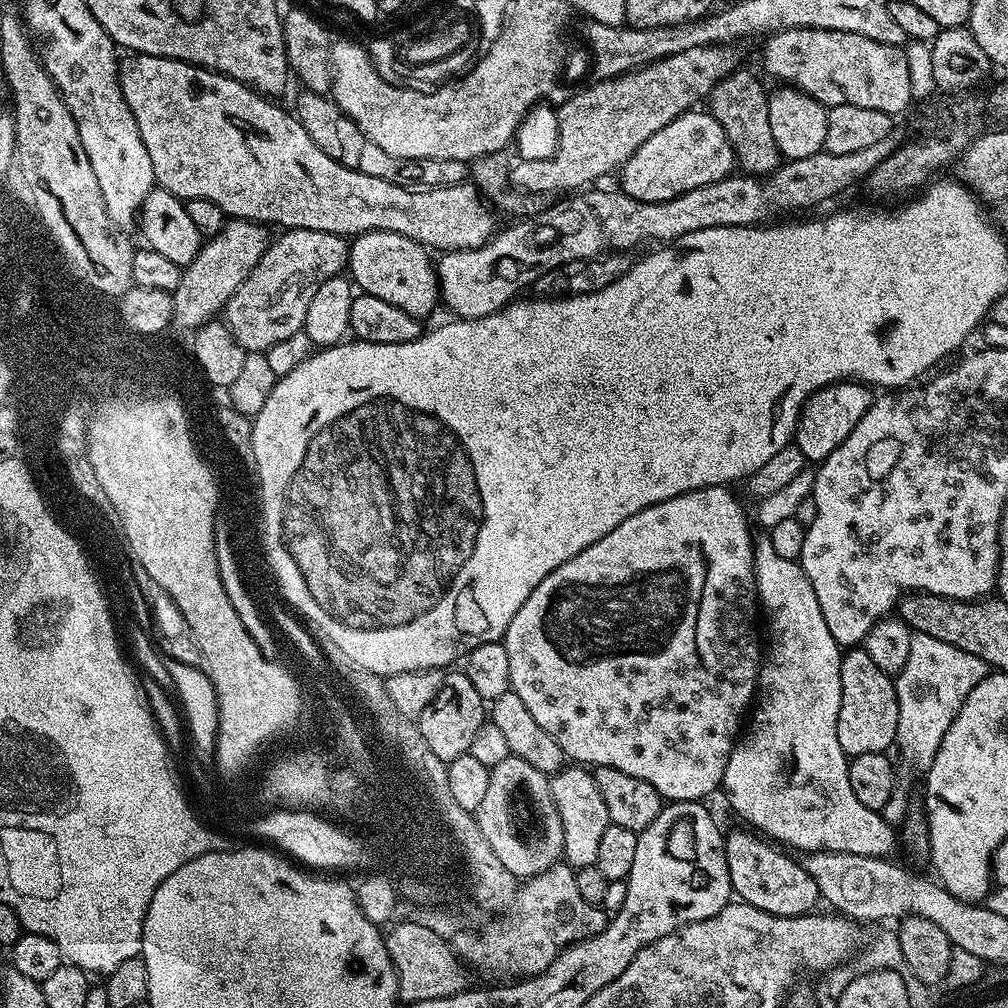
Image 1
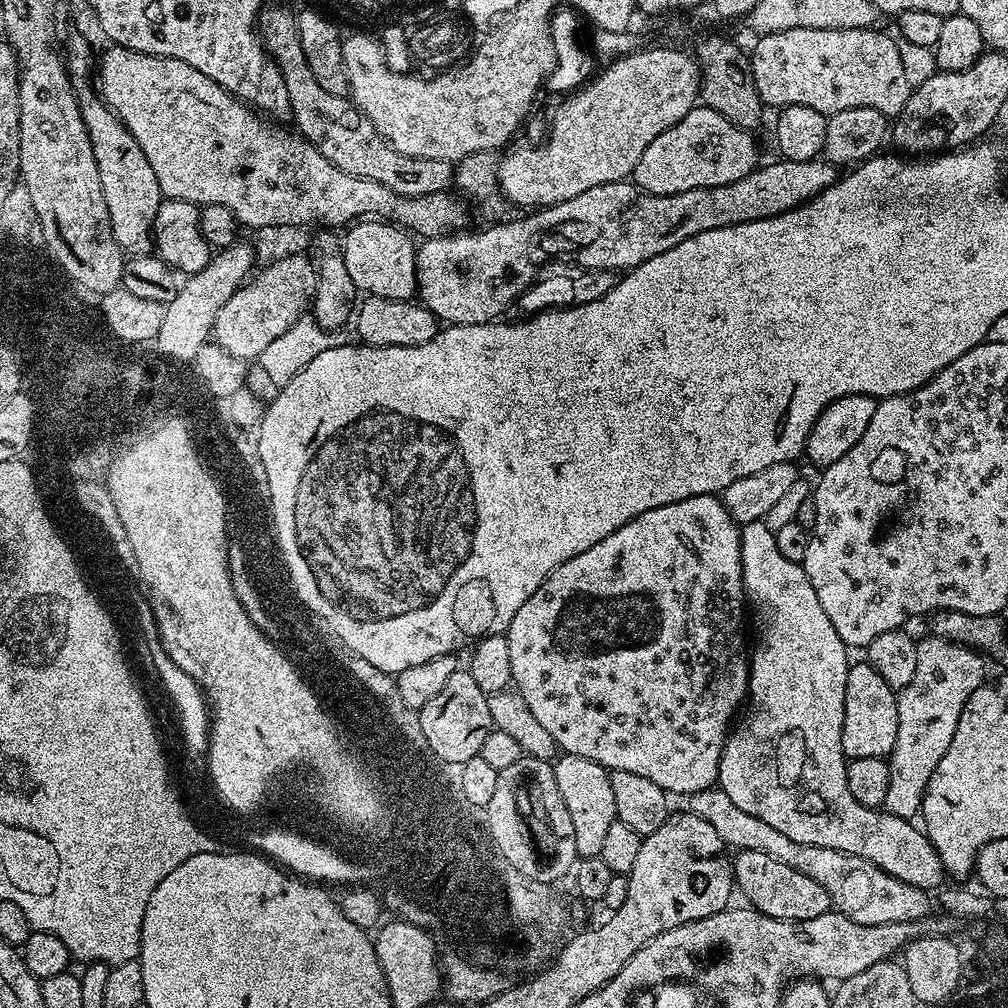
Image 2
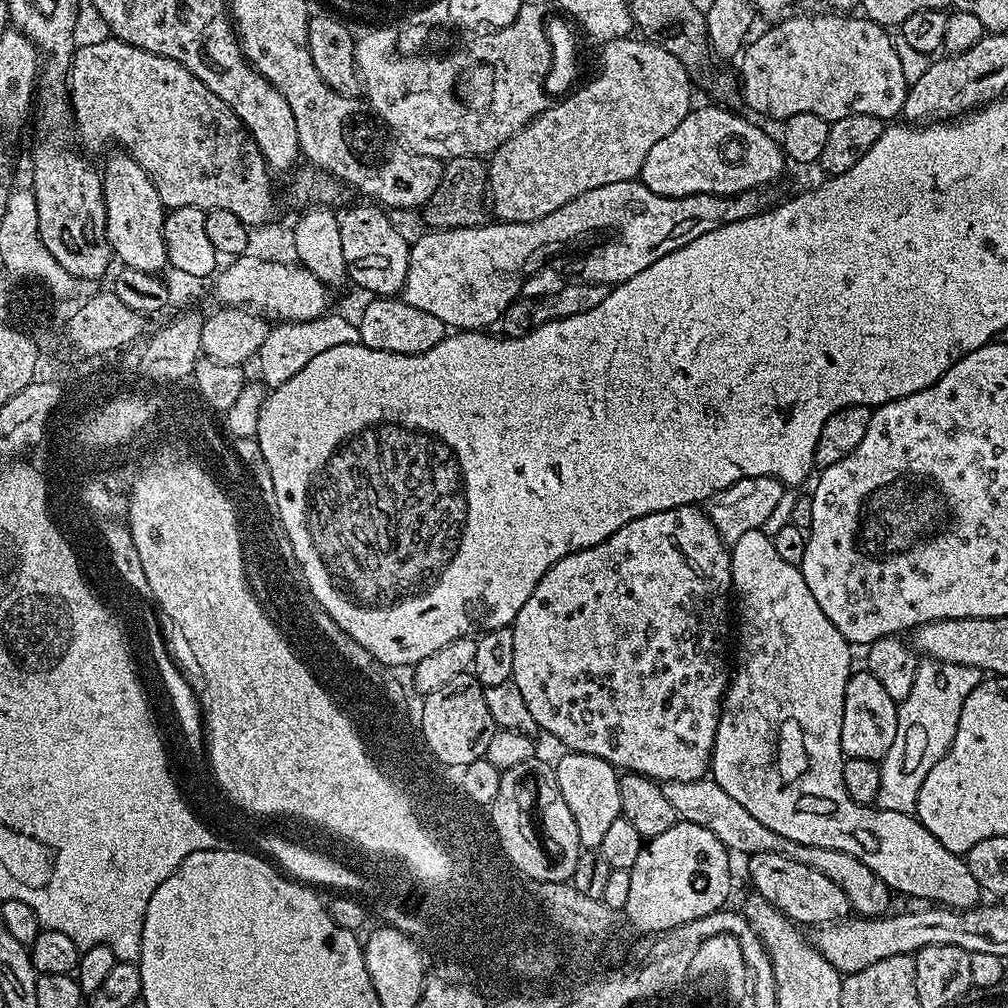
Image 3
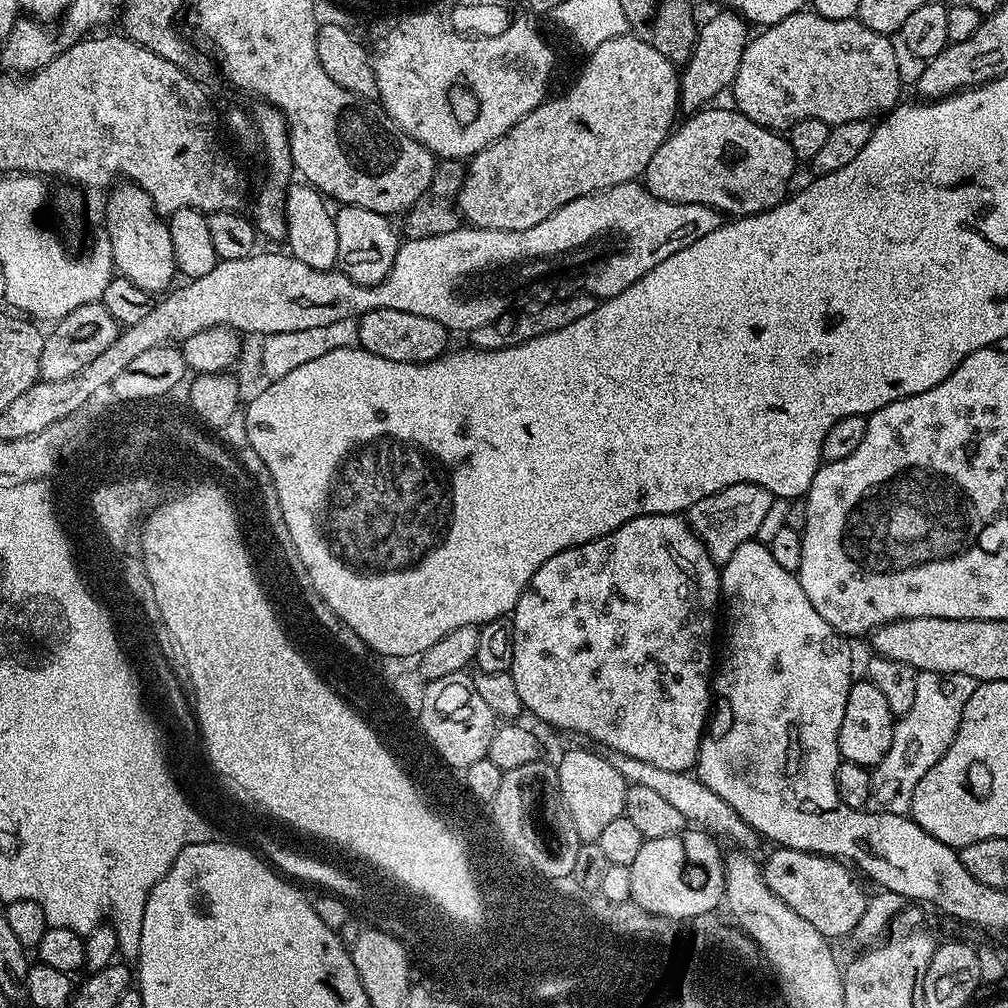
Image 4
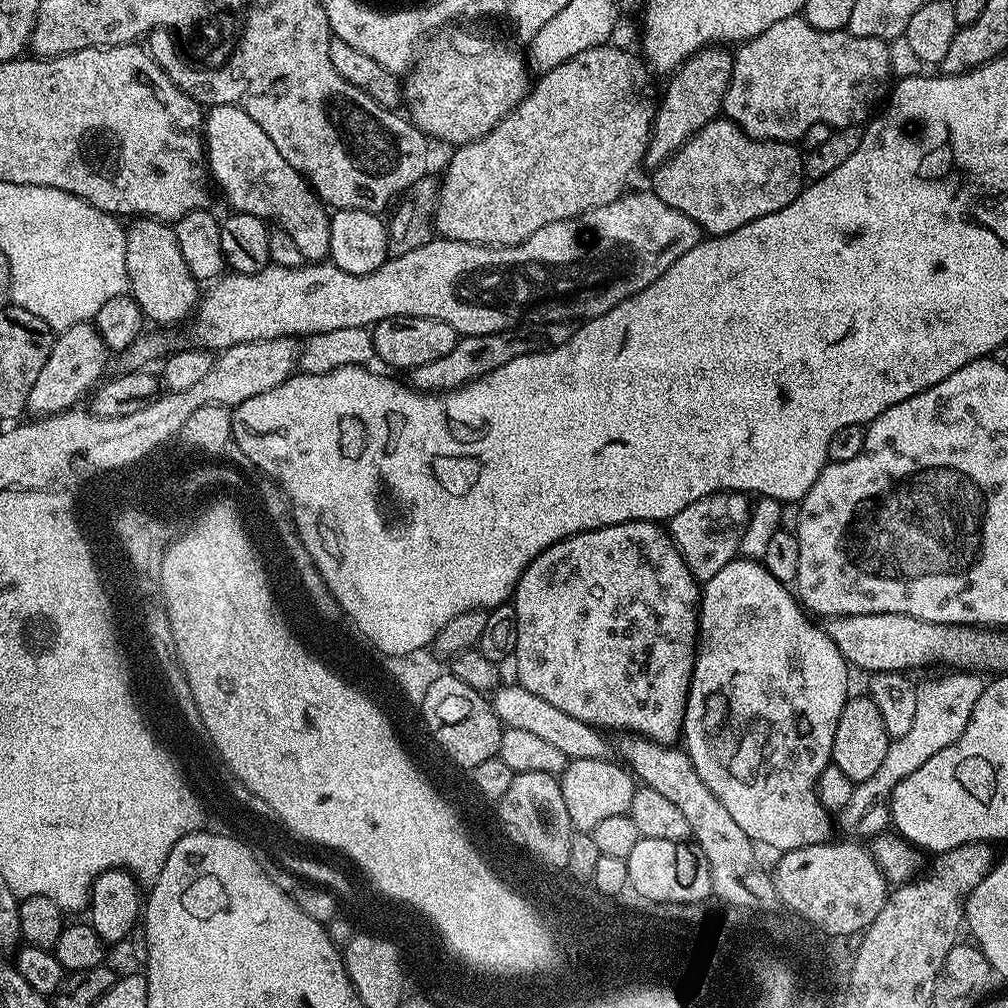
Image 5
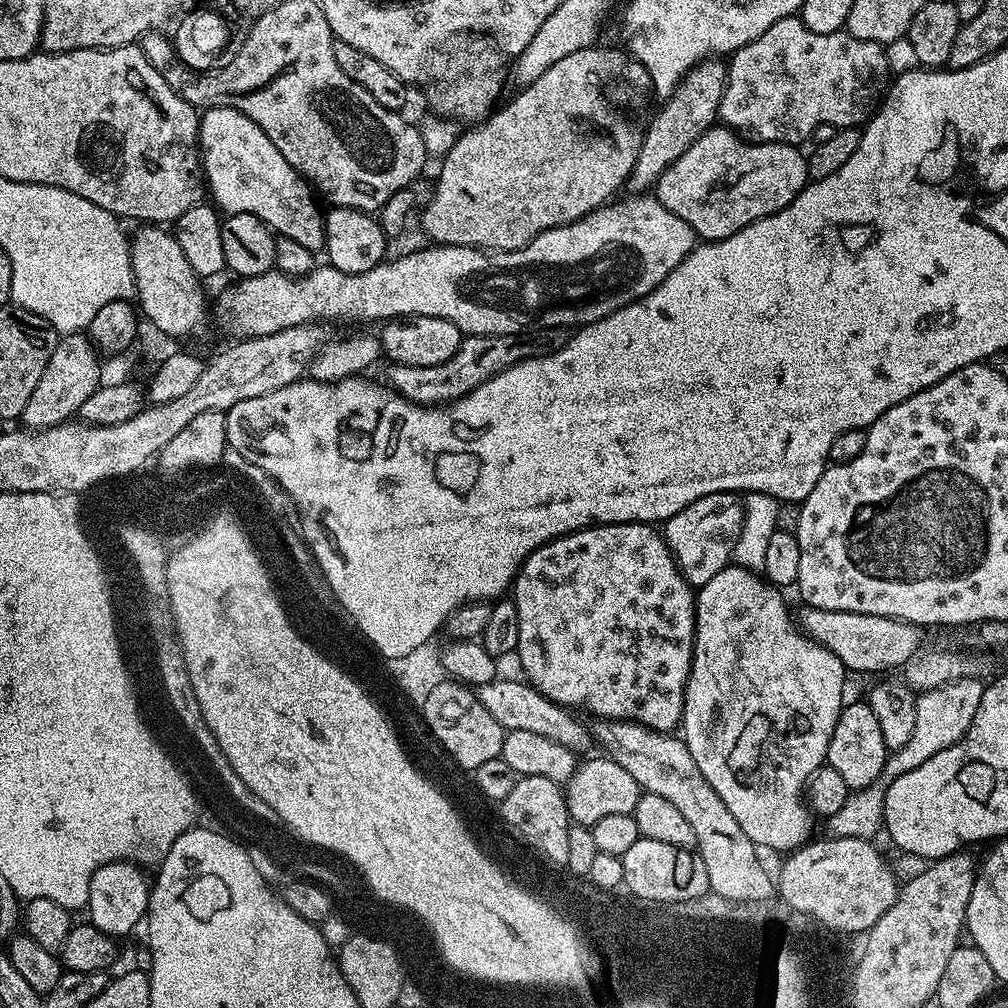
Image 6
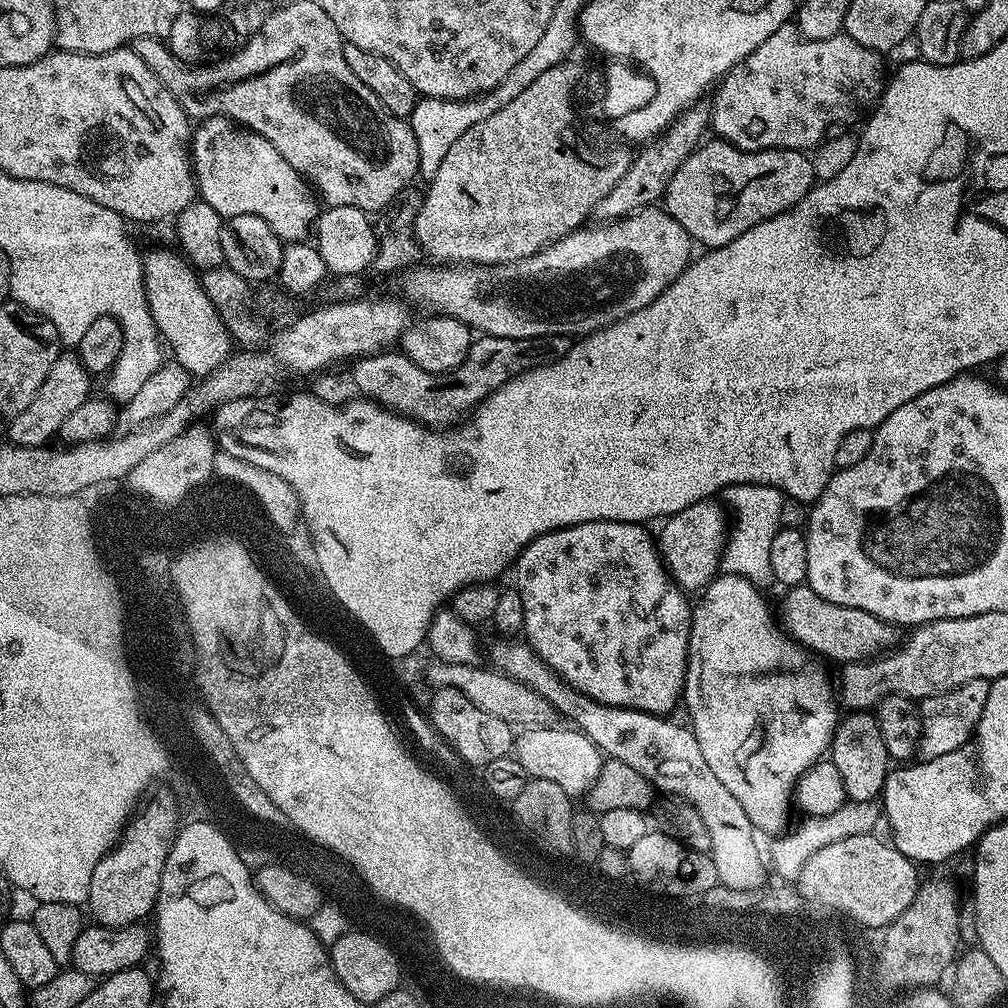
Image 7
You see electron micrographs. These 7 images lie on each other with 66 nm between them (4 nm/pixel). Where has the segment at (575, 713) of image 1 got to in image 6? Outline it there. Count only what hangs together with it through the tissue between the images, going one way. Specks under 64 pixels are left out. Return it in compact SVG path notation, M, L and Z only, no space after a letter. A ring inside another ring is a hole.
M598 524L594 528L583 528L551 540L524 559L520 571L516 573L514 599L518 610L518 646L515 655L520 656L523 679L546 699L569 710L581 708L584 712L593 712L593 717L602 720L632 720L636 724L653 728L655 732L672 734L681 727L684 719L684 695L692 669L692 647L696 641L696 597L694 588L683 576L675 557L672 556L665 537L653 525Z

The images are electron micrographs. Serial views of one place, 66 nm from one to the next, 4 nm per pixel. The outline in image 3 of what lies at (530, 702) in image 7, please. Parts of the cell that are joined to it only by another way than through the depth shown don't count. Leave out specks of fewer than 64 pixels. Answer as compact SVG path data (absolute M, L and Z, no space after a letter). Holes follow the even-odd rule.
M705 778L694 782L663 782L660 789L662 794L666 794L670 806L674 806L679 819L706 826L706 830L710 830L710 834L714 834L718 842L728 847L729 853L741 852L741 857L747 858L763 852L777 852L786 858L794 858L794 862L802 862L802 866L810 866L810 870L826 874L826 878L830 878L830 882L834 882L834 886L838 886L842 894L846 894L849 909L857 917L875 918L889 911L888 903L894 899L893 893L870 870L870 866L858 862L858 858L850 854L842 854L842 850L826 850L826 846L806 846L790 838L782 838L782 834L774 834L774 830L770 830L770 826L763 822L758 822L758 818L754 818L754 814L750 814L746 806L741 806L735 798L730 798L730 794L726 794L726 790L722 790L716 780Z

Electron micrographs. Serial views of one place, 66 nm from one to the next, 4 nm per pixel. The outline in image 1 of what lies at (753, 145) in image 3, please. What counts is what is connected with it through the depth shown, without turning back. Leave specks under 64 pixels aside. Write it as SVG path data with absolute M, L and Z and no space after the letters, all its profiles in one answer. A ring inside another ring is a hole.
M693 110L674 118L674 122L670 122L670 126L662 126L662 130L650 134L650 138L646 138L646 142L642 142L642 146L638 146L638 150L634 150L634 154L630 154L624 167L619 169L619 187L630 198L657 204L666 202L670 198L678 198L690 190L698 190L698 186L706 186L724 180L727 176L733 175L736 167L736 155L730 146L730 138L726 138L726 130L722 130L722 126L718 126L718 122L713 118L711 112Z

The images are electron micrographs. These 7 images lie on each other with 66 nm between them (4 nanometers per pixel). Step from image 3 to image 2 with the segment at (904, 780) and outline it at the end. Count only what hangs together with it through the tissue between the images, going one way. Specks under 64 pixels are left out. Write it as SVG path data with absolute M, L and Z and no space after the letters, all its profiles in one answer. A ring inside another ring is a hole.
M939 638L921 639L917 643L918 664L914 666L914 676L902 689L899 689L898 702L898 738L894 742L894 750L887 757L890 770L890 786L886 790L886 802L883 811L903 820L912 820L923 809L924 791L938 766L942 762L942 754L950 750L950 738L954 738L954 730L958 730L958 718L962 718L962 710L981 684L985 683L984 660L981 653L965 648L962 644L951 644L948 640Z

